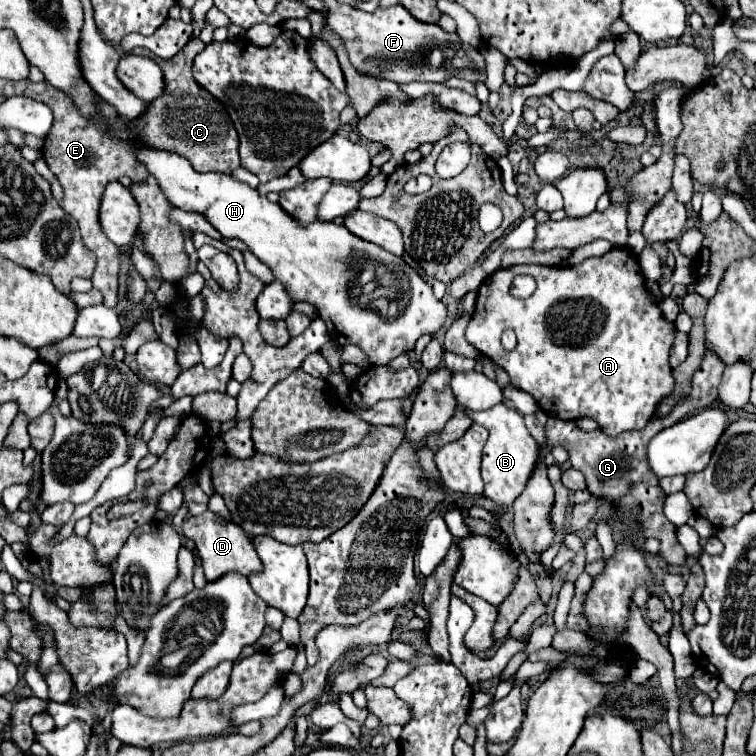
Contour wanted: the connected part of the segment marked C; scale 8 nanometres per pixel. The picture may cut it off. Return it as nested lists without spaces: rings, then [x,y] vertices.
[[[191,36],[191,40],[177,56],[173,56],[171,60],[161,60],[165,92],[159,98],[155,98],[139,118],[127,120],[127,122],[135,126],[133,128],[137,130],[135,136],[139,136],[135,140],[139,140],[141,146],[147,146],[151,150],[175,152],[187,158],[197,172],[231,174],[235,168],[241,166],[237,130],[225,106],[207,90],[203,90],[193,80],[193,74],[191,74],[193,58],[203,48],[205,48],[205,42],[201,42],[197,36]]]

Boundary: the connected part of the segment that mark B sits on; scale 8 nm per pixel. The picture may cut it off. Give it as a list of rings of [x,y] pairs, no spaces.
[[[503,402],[495,404],[489,410],[483,410],[483,412],[465,410],[465,414],[475,424],[489,430],[489,438],[483,448],[483,462],[481,462],[481,476],[485,480],[483,494],[499,506],[511,506],[511,502],[523,492],[523,486],[527,484],[527,480],[535,468],[539,446],[533,440],[533,436],[529,434],[529,430],[525,428],[523,416],[517,410],[505,406]]]

